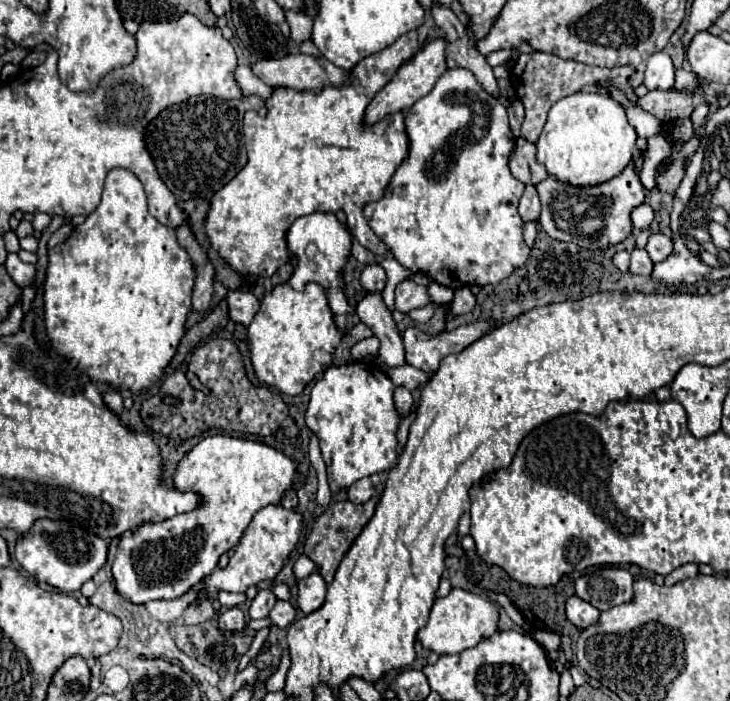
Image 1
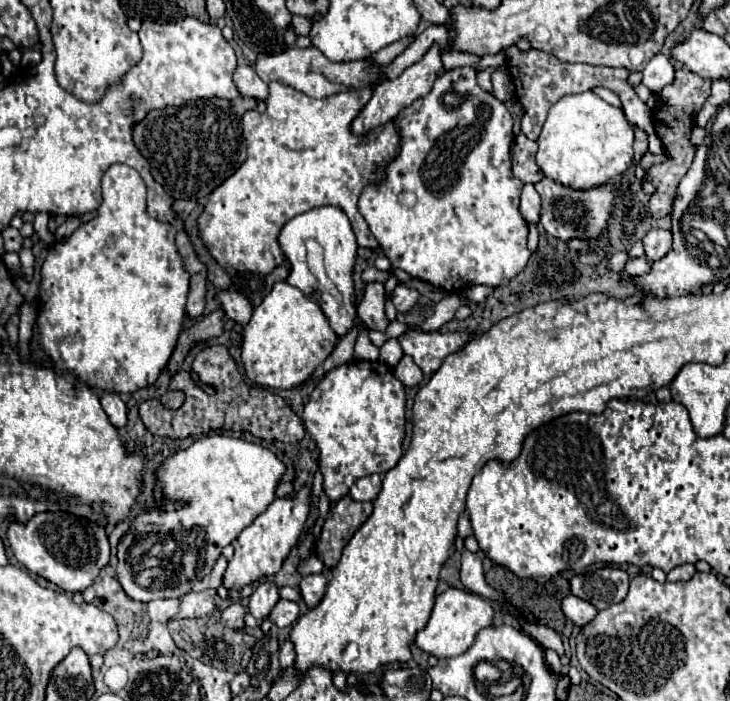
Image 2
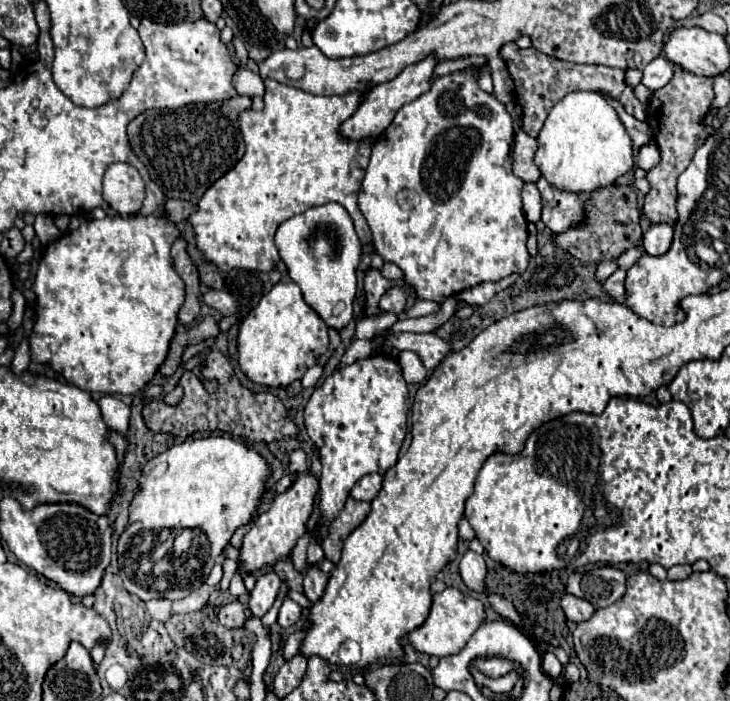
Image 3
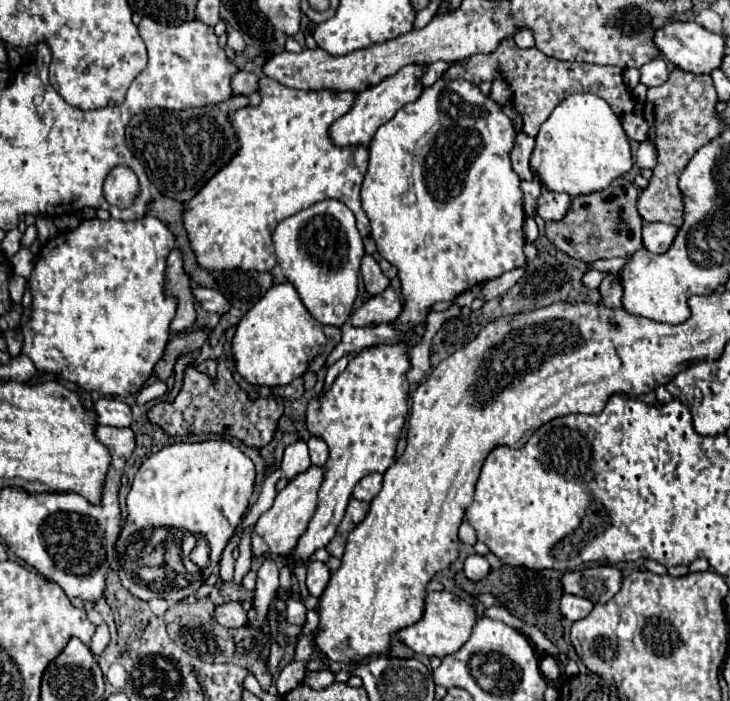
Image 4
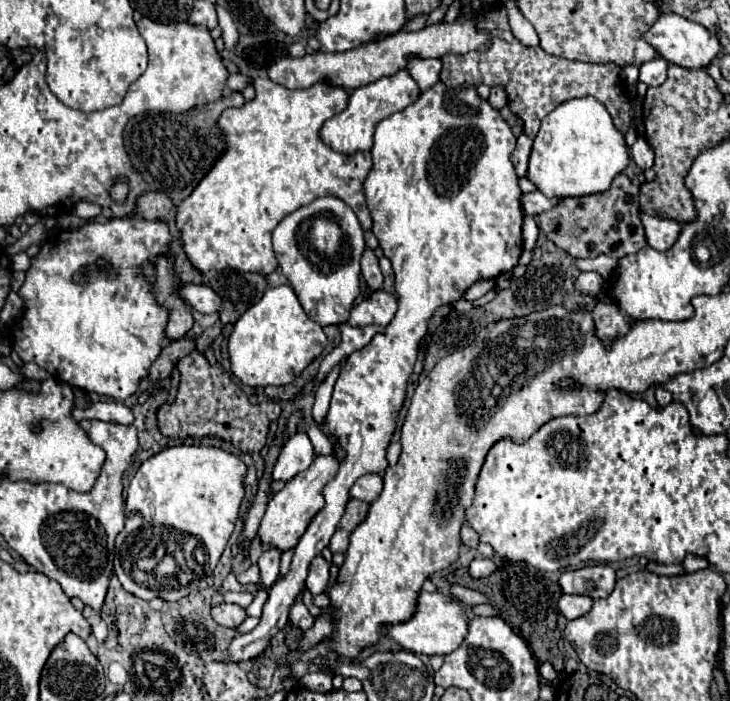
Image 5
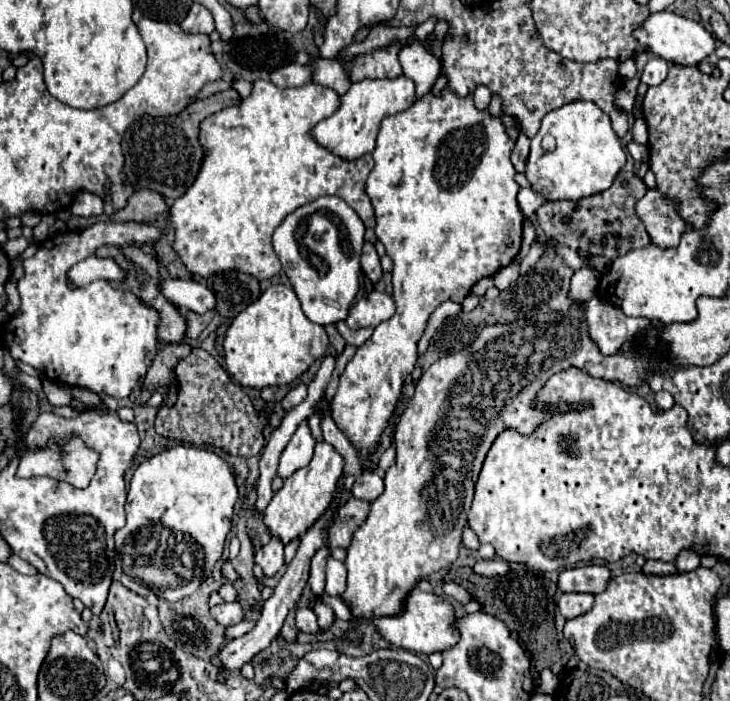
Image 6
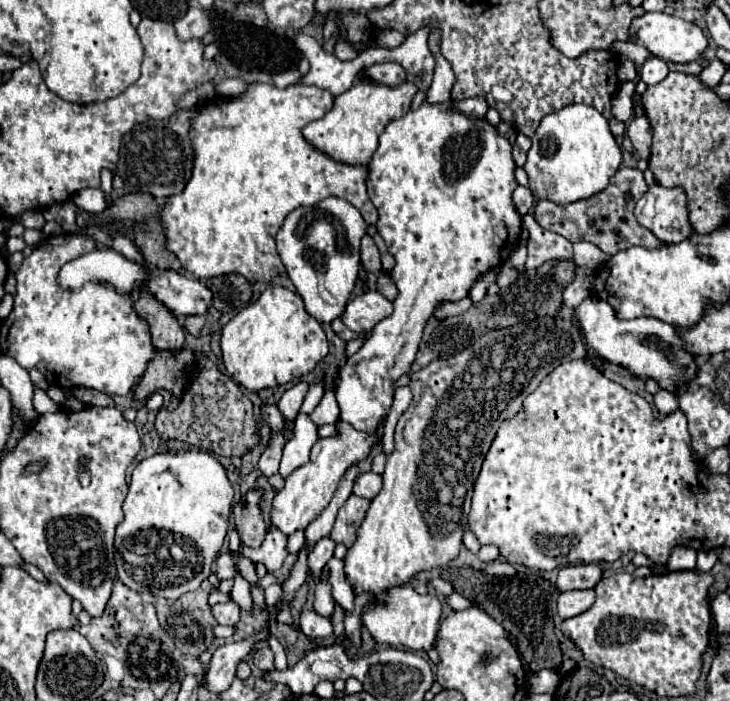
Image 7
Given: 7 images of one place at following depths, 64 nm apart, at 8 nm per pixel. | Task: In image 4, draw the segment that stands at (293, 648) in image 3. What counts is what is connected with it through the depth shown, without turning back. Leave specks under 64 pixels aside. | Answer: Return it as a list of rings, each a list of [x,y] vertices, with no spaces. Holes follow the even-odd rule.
[[[311,609],[307,611],[306,615],[306,624],[302,627],[301,634],[297,637],[299,640],[304,634],[308,634],[313,630],[317,629],[319,624],[319,615],[315,609]]]

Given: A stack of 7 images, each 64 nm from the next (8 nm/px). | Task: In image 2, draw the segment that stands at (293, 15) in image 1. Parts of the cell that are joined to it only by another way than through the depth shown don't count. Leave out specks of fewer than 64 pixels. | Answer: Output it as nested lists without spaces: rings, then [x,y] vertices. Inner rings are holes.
[[[294,16],[292,18],[292,26],[296,28],[298,34],[308,36],[310,34],[310,28],[312,28],[312,20],[310,18],[304,18],[304,16]]]

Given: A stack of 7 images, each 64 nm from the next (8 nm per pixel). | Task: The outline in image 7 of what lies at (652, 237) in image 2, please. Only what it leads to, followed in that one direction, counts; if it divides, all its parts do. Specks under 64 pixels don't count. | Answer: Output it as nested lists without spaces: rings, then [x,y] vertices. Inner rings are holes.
[[[660,184],[650,186],[650,190],[636,202],[634,216],[666,244],[678,244],[692,234],[682,188],[664,188]],[[648,196],[654,198],[648,200]]]

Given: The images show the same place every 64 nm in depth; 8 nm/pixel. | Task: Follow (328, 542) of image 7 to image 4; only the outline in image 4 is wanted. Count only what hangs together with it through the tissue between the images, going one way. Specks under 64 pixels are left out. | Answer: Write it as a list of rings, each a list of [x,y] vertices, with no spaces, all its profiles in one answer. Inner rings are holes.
[[[314,560],[314,562],[310,562],[310,564],[308,564],[306,586],[308,586],[308,590],[310,590],[310,594],[312,594],[312,596],[320,598],[320,594],[324,592],[324,588],[326,588],[328,580],[330,580],[330,570],[328,570],[328,566],[326,566],[324,562]]]

